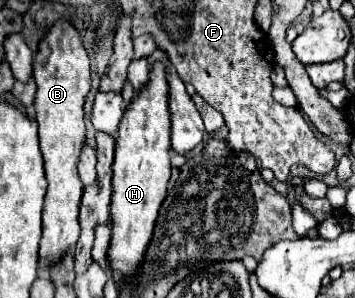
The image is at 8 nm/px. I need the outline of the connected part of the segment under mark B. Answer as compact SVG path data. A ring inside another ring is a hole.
M56 20L48 34L38 42L38 54L34 58L34 82L36 82L36 122L40 136L40 150L44 156L44 170L48 180L48 192L44 200L42 216L42 240L40 240L40 264L50 266L50 260L58 260L62 252L78 240L78 204L82 198L82 182L78 176L78 152L84 144L84 98L90 90L90 58L82 44L80 32L68 20Z

